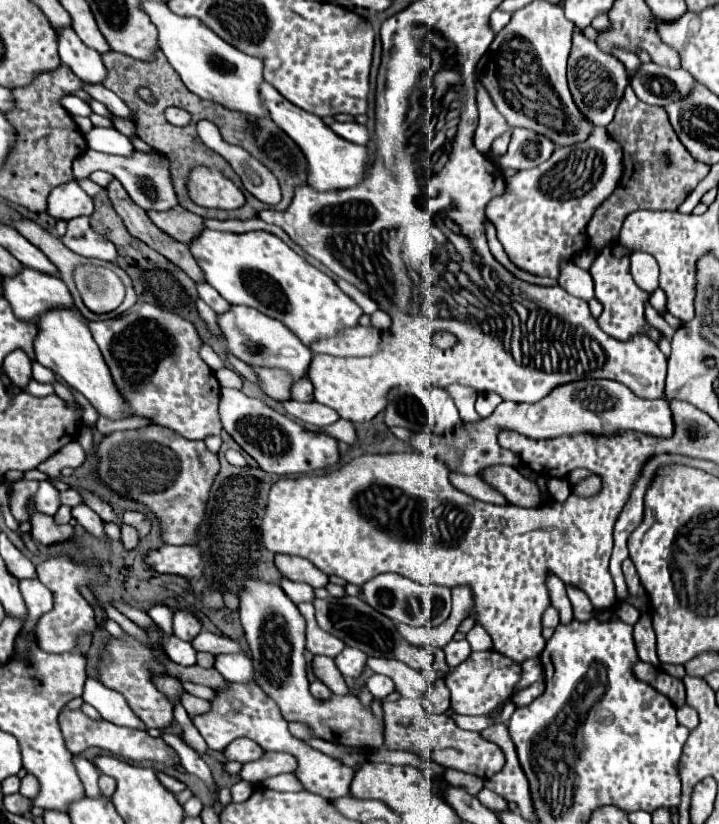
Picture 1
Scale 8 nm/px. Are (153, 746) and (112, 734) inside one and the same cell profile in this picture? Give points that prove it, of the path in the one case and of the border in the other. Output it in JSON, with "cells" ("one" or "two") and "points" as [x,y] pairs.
{"cells":"one","points":[[147,750]]}

